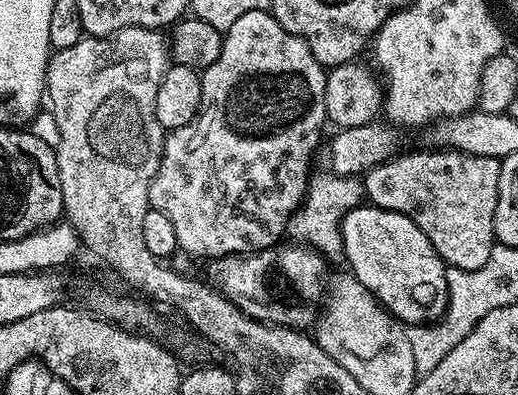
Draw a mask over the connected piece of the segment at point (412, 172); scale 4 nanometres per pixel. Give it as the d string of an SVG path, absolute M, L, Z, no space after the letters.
M433 149L434 151L410 151L407 155L395 154L385 163L377 163L364 176L364 195L373 206L385 211L395 211L408 217L432 241L436 253L447 267L456 269L480 269L496 245L494 238L494 214L498 196L500 162L492 157L466 155L463 151Z

